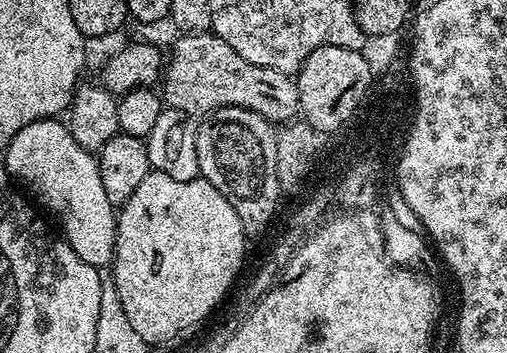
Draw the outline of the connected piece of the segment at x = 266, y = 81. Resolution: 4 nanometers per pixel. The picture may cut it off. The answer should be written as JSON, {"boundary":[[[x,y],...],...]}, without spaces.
{"boundary":[[[212,31],[181,34],[176,38],[163,68],[163,100],[168,107],[184,112],[189,118],[204,118],[221,108],[246,108],[274,126],[298,119],[299,90],[290,73],[247,62],[247,58],[235,54]]]}

